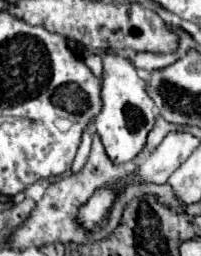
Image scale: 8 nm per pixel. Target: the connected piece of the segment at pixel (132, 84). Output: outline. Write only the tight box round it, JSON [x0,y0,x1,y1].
[95,50,157,164]

